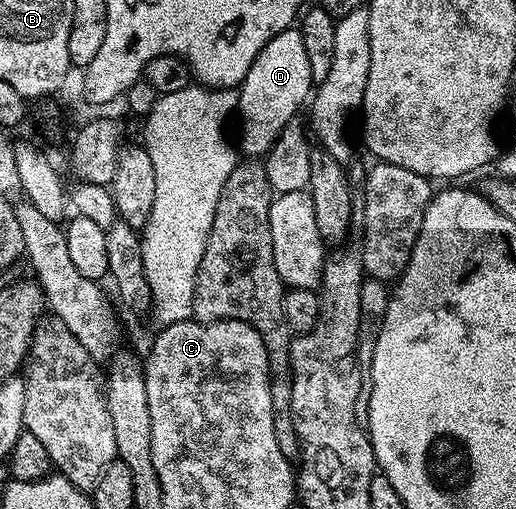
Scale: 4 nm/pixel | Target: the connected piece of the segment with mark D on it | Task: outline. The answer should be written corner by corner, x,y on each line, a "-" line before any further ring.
296,25
287,27
262,45
238,89
236,117
240,119
239,150
248,157
265,156
272,150
274,141
278,141
278,133
286,129
286,121
301,114
300,106
309,102
313,91
310,61
306,58
306,47
302,45
300,28

